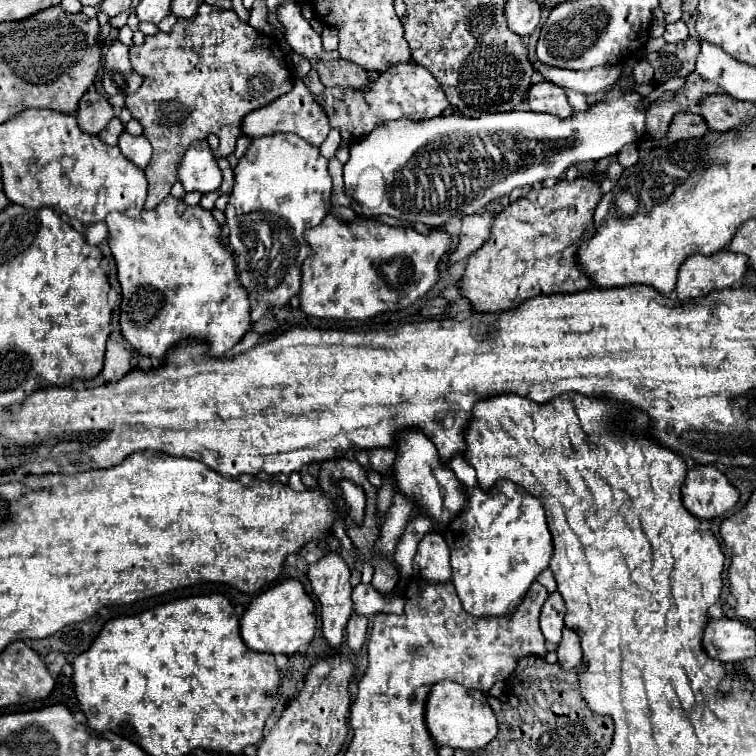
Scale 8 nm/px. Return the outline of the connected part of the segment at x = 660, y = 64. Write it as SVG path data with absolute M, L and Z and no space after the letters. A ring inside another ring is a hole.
M687 38L675 44L665 44L663 48L649 52L645 58L655 68L655 82L667 82L671 78L685 78L695 70L695 58L699 54L699 40Z

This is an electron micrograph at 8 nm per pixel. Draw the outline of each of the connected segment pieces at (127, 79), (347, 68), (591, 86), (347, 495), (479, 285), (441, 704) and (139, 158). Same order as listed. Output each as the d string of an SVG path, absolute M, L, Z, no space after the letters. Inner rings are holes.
M115 40L107 52L105 52L105 60L103 60L103 90L113 96L113 94L129 94L129 92L137 92L141 86L141 76L131 68L129 56L127 56L129 48L123 46L119 40Z
M315 60L313 62L323 86L363 88L369 84L369 72L351 64L349 60Z
M535 62L533 68L547 80L553 82L561 88L569 88L581 94L595 94L601 92L603 88L611 86L617 78L619 72L623 70L623 64L619 66L609 66L609 68L595 68L595 70L587 70L587 72L575 72L575 70L563 70L563 68L553 68L541 62Z
M343 480L341 482L341 488L343 488L343 500L345 504L349 506L349 516L355 524L361 524L363 522L363 514L365 514L365 492L363 488Z
M587 178L557 182L553 188L531 190L527 196L503 208L493 224L489 240L467 258L459 290L475 312L503 312L539 294L571 294L591 288L579 272L575 252L581 240L595 236L593 212L599 204L599 184Z
M437 682L431 688L425 716L427 728L437 746L479 750L497 736L497 720L487 702L487 696L479 690L469 690L455 682Z
M123 132L119 136L119 148L123 156L127 156L139 168L145 168L145 160L149 160L151 156L151 144L145 136L131 136Z

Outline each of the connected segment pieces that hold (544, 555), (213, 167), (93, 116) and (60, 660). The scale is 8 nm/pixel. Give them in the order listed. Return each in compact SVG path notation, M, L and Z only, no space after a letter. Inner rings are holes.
M501 480L491 492L481 492L479 486L465 488L465 492L469 498L463 516L455 516L443 534L451 550L453 586L463 610L473 616L511 614L553 554L543 506L511 480Z
M199 140L195 144L191 144L187 148L187 152L181 156L179 164L177 164L177 182L183 184L185 192L201 192L201 194L207 194L207 192L215 192L219 186L221 186L221 170L217 166L217 160L213 158L211 154L211 148L205 140Z
M89 88L85 96L79 100L79 108L75 112L79 128L87 134L99 134L109 120L113 118L113 108L99 92Z
M49 652L49 654L45 656L45 664L47 664L47 668L49 668L51 672L55 672L55 674L61 672L61 668L63 668L65 662L67 662L67 660L65 660L65 656L63 656L61 652Z

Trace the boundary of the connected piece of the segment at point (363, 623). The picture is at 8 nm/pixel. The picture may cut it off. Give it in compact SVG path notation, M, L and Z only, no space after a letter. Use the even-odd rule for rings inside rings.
M353 614L347 622L347 644L353 652L359 652L367 638L367 618L361 614ZM351 636L351 642L349 642Z

